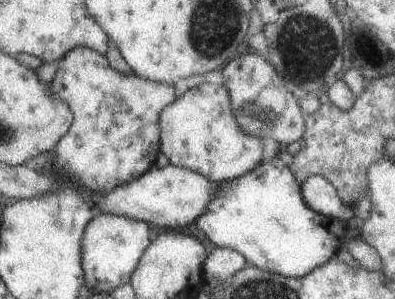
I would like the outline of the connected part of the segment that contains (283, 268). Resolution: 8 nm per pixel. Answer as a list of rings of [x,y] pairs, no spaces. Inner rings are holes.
[[[278,155],[268,161],[260,161],[253,170],[244,175],[216,185],[215,197],[207,205],[207,210],[194,222],[194,226],[216,248],[228,248],[239,253],[247,263],[260,271],[268,271],[285,278],[303,278],[334,257],[337,250],[344,245],[344,238],[349,230],[346,223],[320,215],[306,207],[301,200],[299,183]]]

